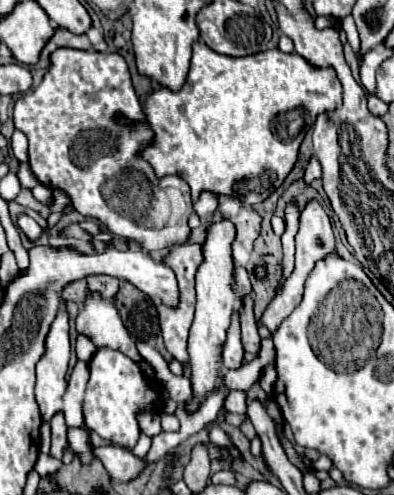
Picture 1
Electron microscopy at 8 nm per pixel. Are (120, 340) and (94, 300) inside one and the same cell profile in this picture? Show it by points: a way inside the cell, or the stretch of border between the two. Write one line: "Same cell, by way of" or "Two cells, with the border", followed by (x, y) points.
Same cell, by way of (103, 323)

